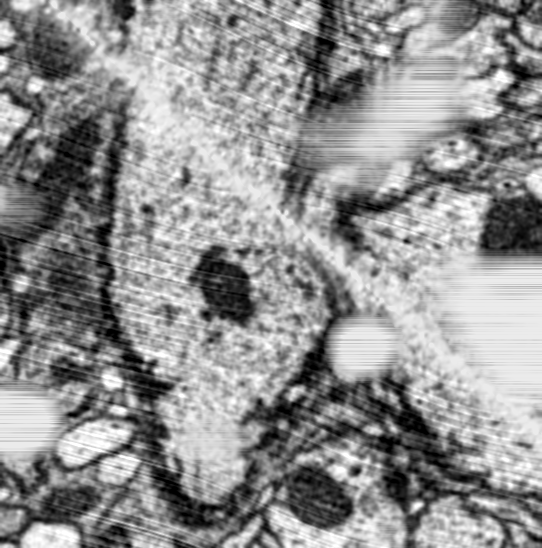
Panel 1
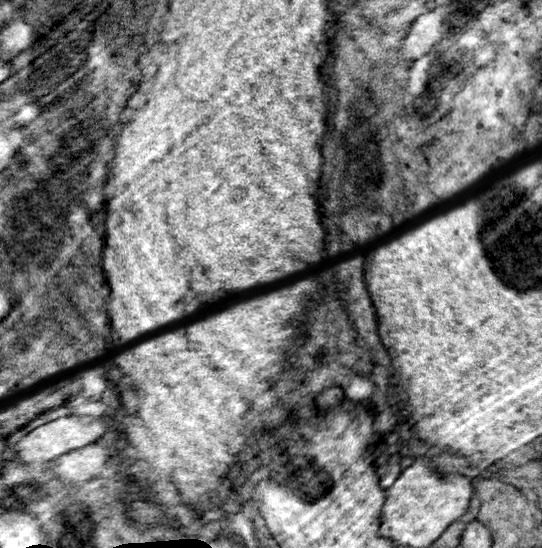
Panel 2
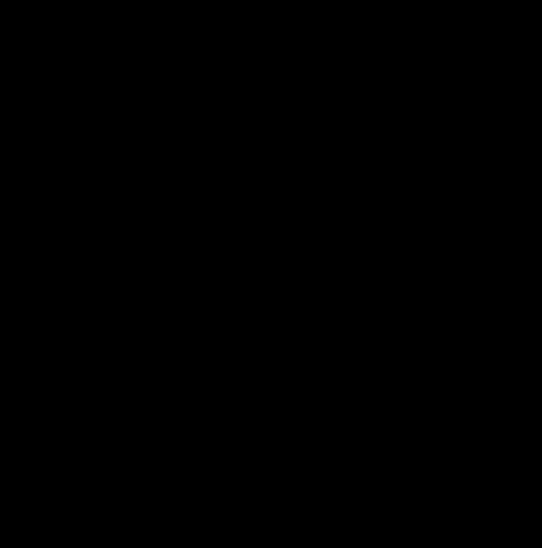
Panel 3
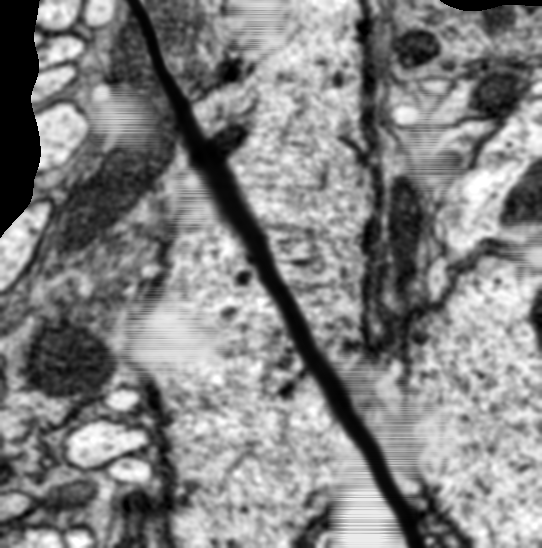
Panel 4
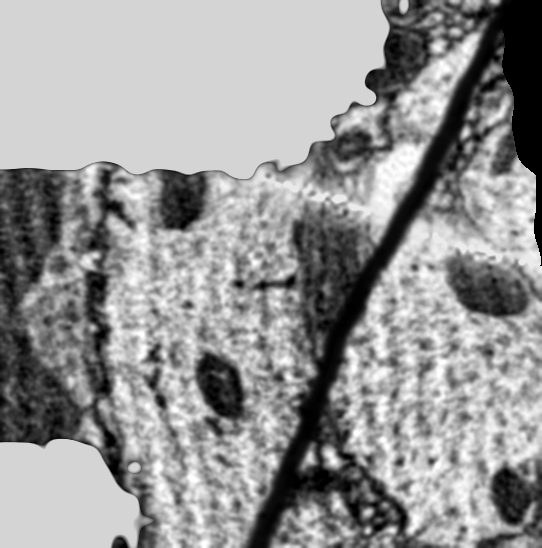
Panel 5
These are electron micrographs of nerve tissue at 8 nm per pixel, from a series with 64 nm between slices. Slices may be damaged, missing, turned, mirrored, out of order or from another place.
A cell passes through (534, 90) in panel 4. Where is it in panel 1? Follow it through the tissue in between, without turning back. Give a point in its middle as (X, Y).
(534, 62)

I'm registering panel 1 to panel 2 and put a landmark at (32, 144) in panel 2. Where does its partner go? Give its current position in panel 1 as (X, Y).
(33, 124)

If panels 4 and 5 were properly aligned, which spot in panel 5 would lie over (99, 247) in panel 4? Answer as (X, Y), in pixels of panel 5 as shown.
(24, 310)

